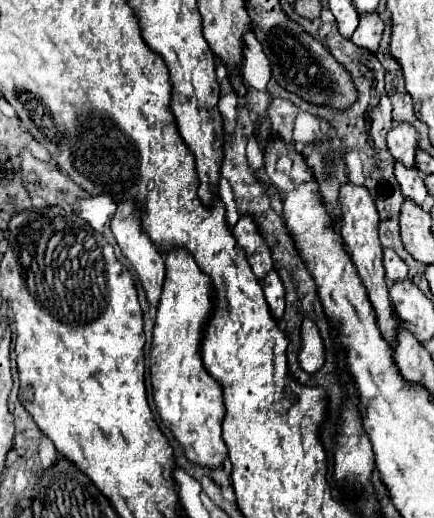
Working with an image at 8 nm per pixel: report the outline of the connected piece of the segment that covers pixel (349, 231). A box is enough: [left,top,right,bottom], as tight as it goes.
[339,184,399,348]

